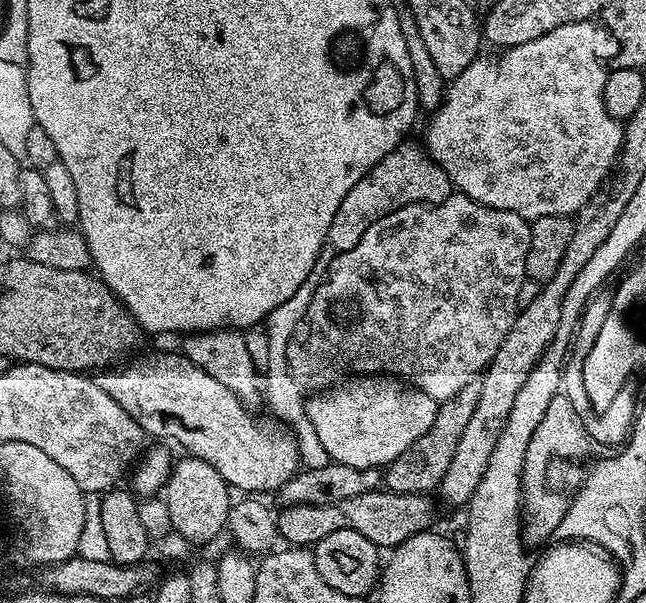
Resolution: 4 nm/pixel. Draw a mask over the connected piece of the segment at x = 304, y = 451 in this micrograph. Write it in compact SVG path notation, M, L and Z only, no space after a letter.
M327 243L319 252L319 258L315 262L314 270L306 282L294 292L292 297L282 302L281 306L276 306L274 310L265 317L264 329L268 338L269 361L268 370L262 380L262 397L266 408L287 426L289 432L295 438L296 448L299 451L300 463L303 467L317 469L331 463L329 455L323 449L322 444L318 442L318 434L315 433L314 426L311 425L309 415L305 412L304 390L294 382L290 374L288 359L286 358L286 347L289 346L290 338L293 337L294 330L302 318L305 317L306 309L310 306L310 301L314 296L314 290L320 284L320 281L328 275L329 267L332 265L333 258L338 253L334 250L332 244Z

